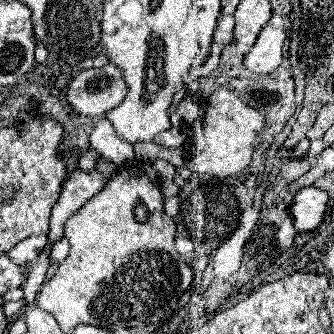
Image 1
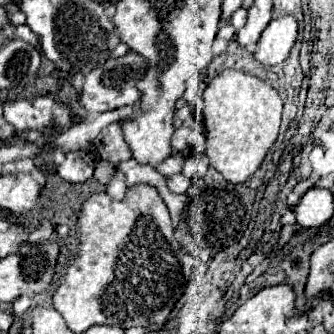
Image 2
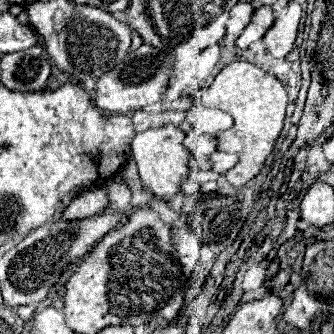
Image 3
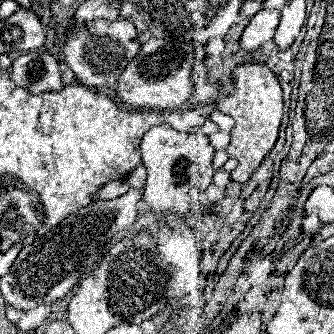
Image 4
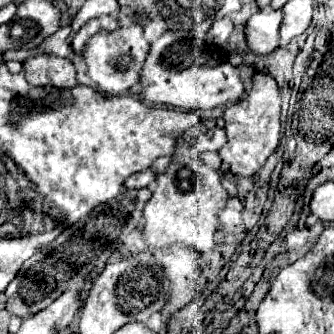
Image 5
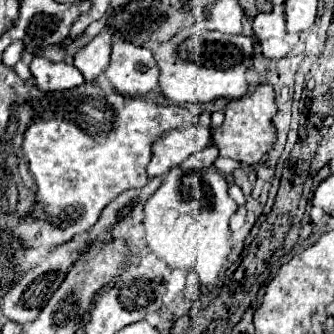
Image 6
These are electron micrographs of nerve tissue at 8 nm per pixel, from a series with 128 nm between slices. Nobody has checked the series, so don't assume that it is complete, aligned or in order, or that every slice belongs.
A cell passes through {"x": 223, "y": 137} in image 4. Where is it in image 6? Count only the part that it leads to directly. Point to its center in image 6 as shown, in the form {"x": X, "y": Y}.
{"x": 172, "y": 149}

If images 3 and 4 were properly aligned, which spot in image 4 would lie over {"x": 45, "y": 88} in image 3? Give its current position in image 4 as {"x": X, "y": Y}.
{"x": 45, "y": 88}

